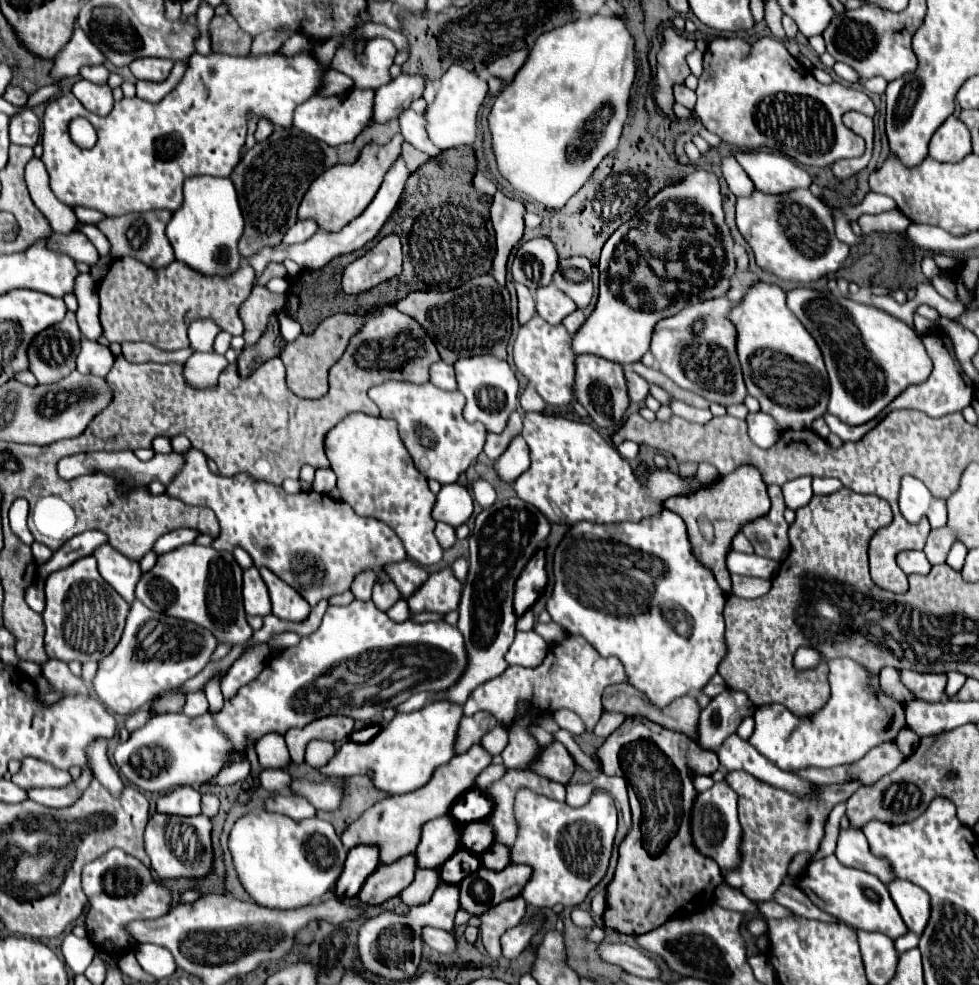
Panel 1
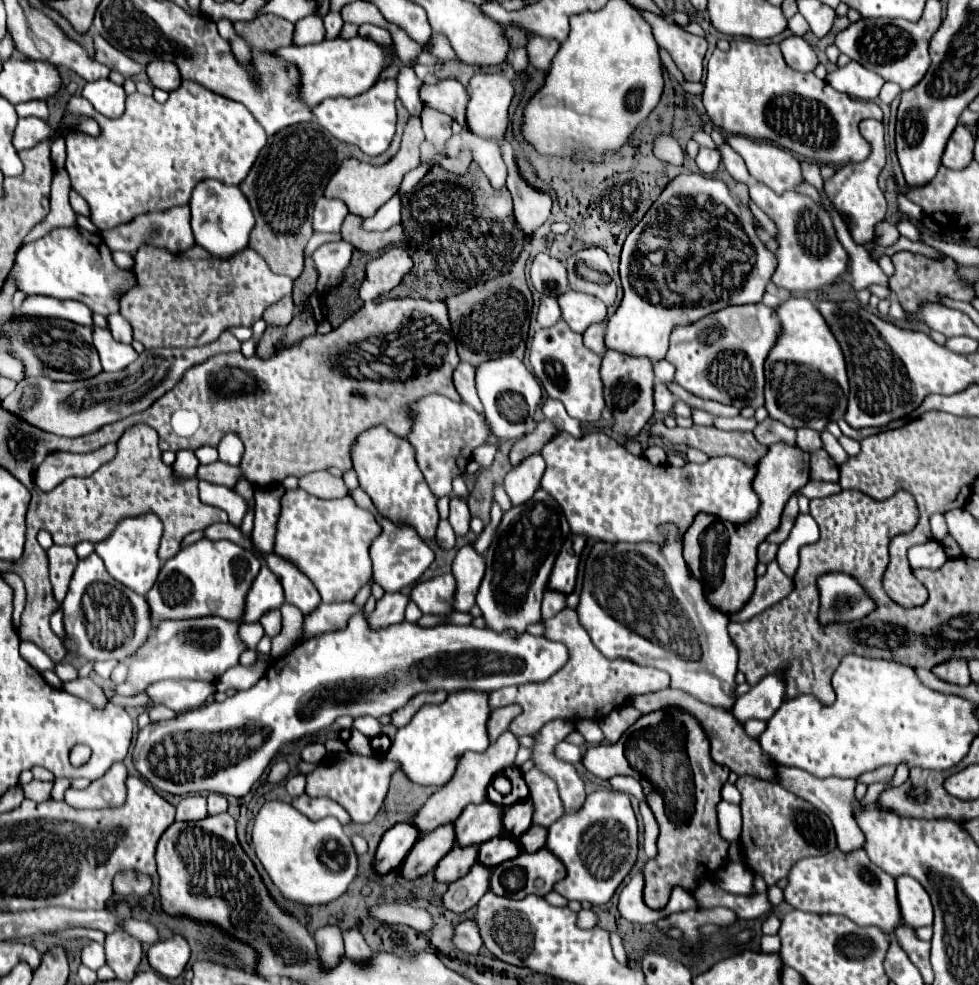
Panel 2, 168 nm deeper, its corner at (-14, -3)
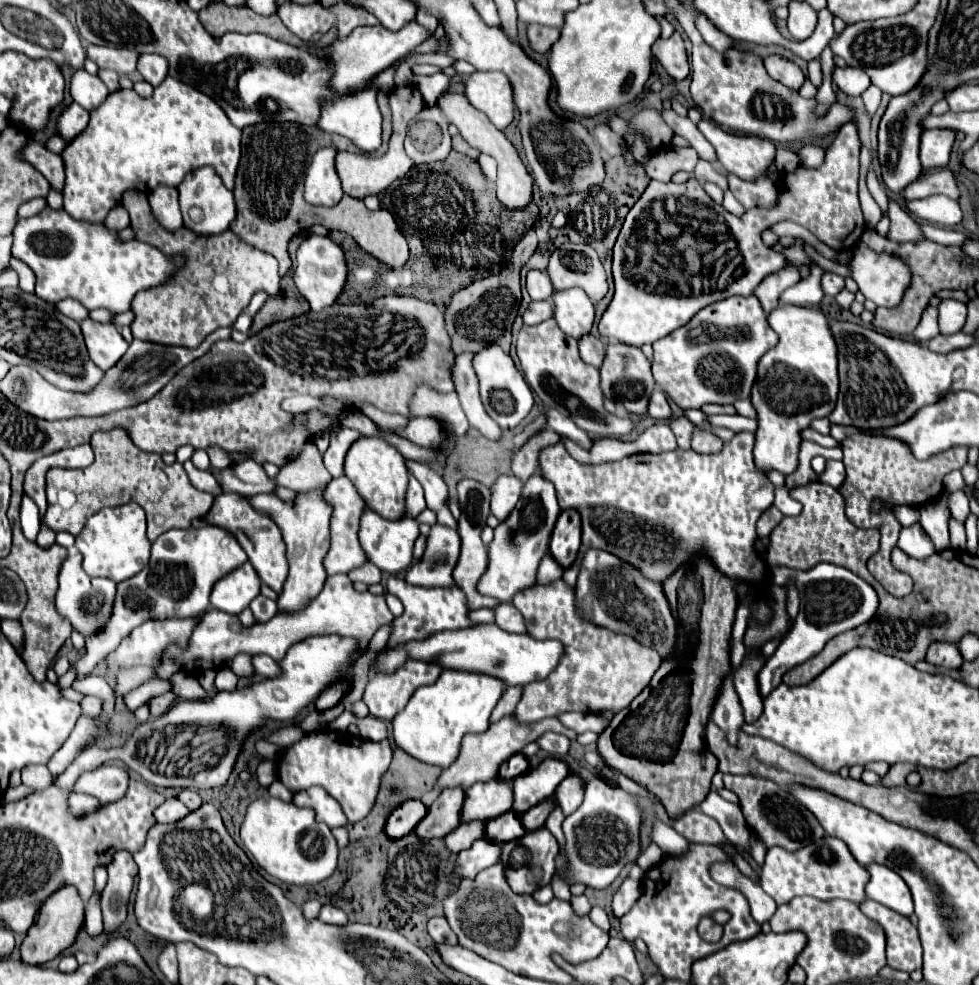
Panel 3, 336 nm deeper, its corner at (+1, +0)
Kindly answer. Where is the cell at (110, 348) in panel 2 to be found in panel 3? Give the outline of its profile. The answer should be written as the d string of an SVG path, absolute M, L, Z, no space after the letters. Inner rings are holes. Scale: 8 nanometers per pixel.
M87 318L81 322L81 332L89 350L89 358L101 370L109 370L111 366L115 366L129 348L129 344L113 324L99 324Z

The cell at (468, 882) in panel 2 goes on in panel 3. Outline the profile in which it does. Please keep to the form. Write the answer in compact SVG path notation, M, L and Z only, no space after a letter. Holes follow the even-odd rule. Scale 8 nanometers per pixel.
M475 840L471 848L463 850L461 854L457 854L457 878L469 878L473 880L483 868L489 868L493 864L497 864L501 854L501 844L493 844L489 840Z

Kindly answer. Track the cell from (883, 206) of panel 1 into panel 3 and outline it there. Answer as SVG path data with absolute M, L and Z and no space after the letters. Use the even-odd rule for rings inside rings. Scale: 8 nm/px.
M929 196L923 200L907 202L907 210L917 218L937 226L957 226L963 220L959 204L947 196Z

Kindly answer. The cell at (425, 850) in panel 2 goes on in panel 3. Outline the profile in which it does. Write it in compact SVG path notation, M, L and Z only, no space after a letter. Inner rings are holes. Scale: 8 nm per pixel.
M445 788L437 800L427 808L425 818L417 824L415 834L421 840L445 838L459 826L459 812L465 792L461 788Z

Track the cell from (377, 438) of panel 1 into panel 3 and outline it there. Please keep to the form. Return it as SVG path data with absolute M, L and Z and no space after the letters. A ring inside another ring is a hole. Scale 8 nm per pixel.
M365 438L353 442L345 458L345 476L353 482L367 508L379 512L387 520L399 520L405 514L405 490L407 490L407 466L405 458L381 438Z

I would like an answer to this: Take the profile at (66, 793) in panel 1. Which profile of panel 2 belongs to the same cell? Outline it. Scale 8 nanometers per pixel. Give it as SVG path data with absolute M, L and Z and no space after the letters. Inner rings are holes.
M114 763L104 777L92 781L86 789L68 789L64 799L72 807L80 809L104 809L120 807L126 801L126 777L128 771L124 763Z

